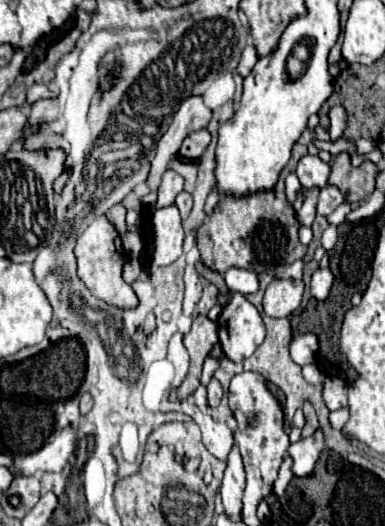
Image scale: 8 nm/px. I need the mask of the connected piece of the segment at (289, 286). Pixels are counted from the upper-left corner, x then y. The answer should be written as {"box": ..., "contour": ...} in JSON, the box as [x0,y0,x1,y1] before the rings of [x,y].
{"box":[264,279,302,317],"contour":[[[274,279],[264,293],[264,313],[268,317],[288,317],[300,307],[302,293],[302,279]]]}

